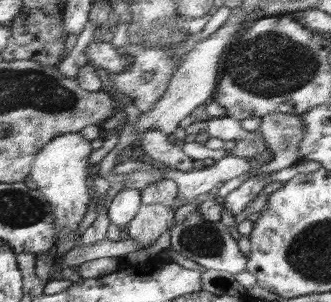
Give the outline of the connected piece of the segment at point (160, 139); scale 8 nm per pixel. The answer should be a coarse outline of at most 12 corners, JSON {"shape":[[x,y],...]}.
{"shape":[[145,132],[138,146],[165,168],[185,173],[194,159],[165,132]]}

